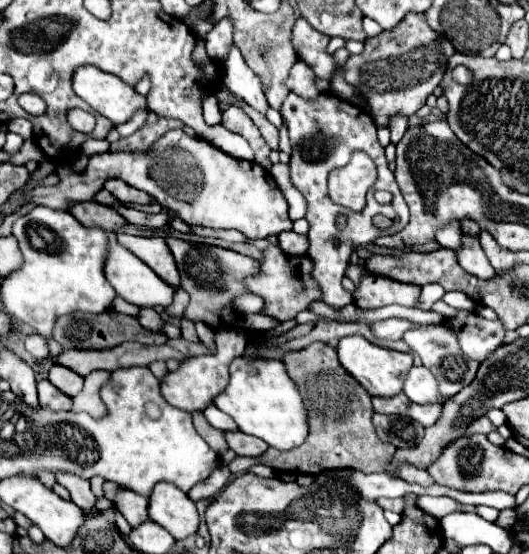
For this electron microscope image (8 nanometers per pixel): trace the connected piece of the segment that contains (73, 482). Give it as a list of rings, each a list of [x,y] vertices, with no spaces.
[[[60,471],[60,473],[56,473],[56,481],[70,491],[72,501],[74,501],[82,511],[86,511],[86,513],[94,511],[94,501],[96,501],[96,497],[94,497],[94,493],[90,491],[90,483],[88,483],[86,479],[82,479],[82,477],[74,475],[74,473]]]

